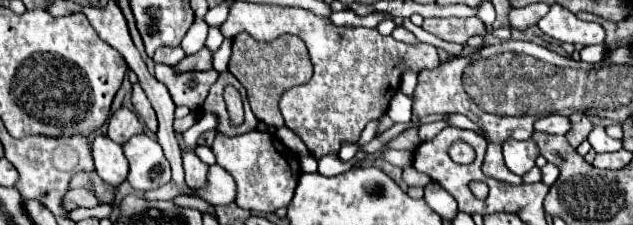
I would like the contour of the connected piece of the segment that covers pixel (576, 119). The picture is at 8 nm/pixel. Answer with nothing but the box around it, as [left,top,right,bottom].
[565,113,593,147]

